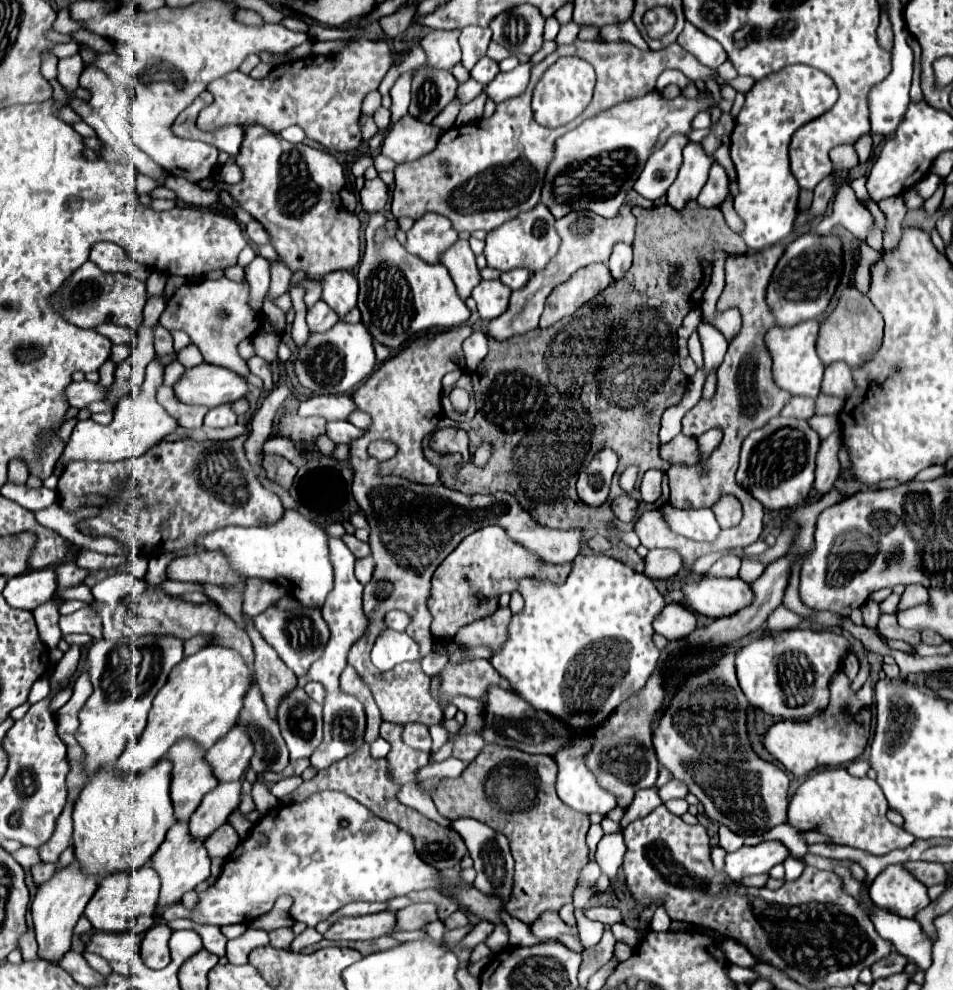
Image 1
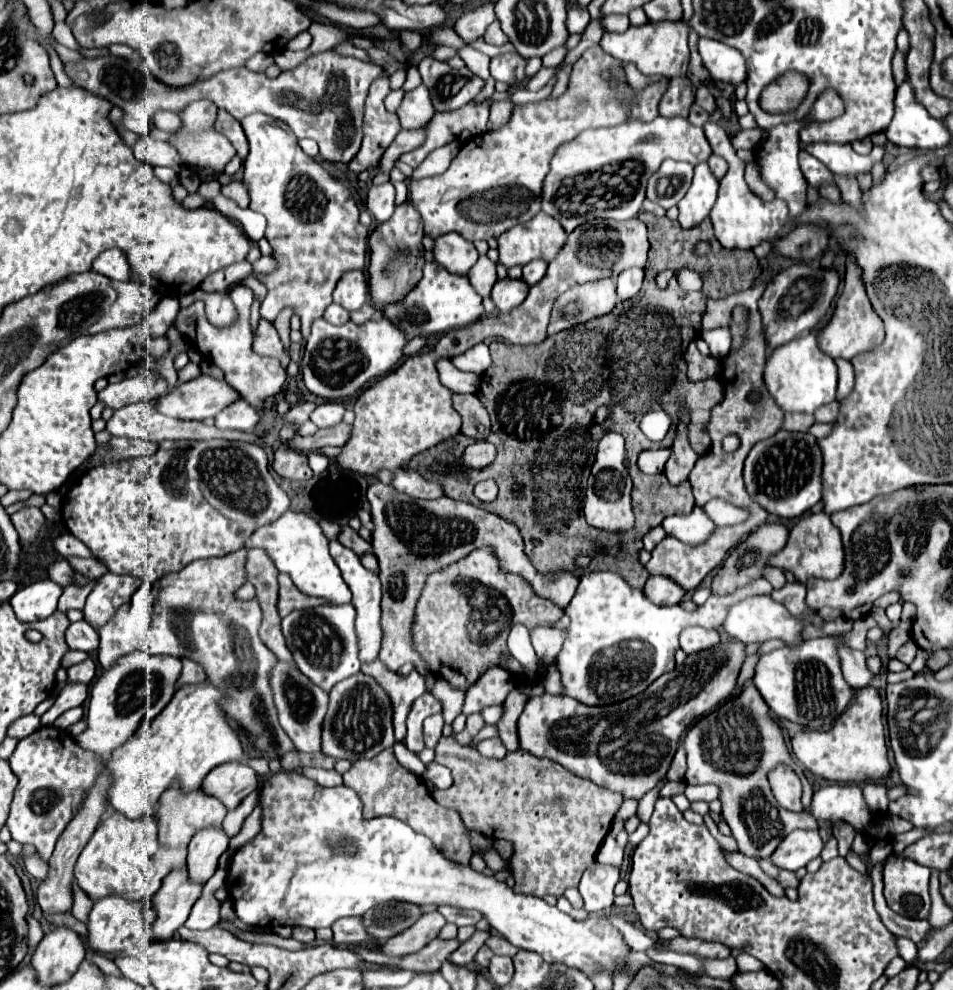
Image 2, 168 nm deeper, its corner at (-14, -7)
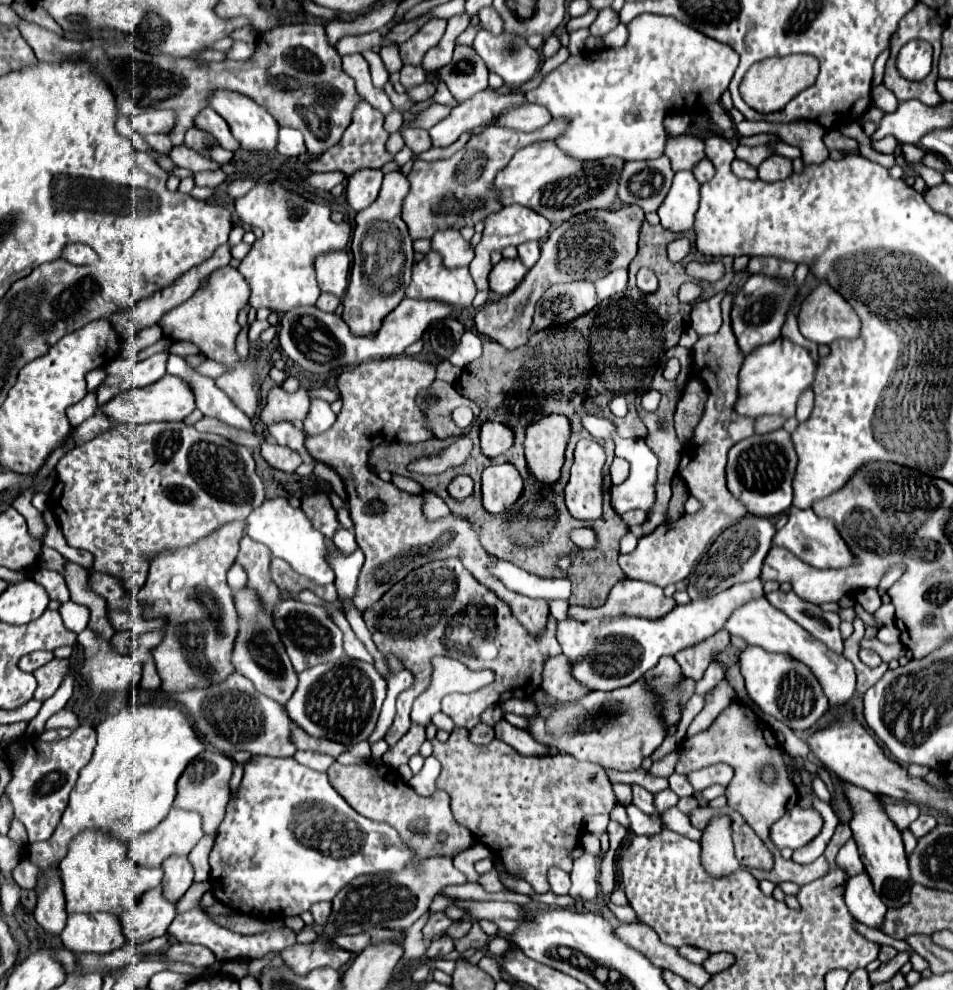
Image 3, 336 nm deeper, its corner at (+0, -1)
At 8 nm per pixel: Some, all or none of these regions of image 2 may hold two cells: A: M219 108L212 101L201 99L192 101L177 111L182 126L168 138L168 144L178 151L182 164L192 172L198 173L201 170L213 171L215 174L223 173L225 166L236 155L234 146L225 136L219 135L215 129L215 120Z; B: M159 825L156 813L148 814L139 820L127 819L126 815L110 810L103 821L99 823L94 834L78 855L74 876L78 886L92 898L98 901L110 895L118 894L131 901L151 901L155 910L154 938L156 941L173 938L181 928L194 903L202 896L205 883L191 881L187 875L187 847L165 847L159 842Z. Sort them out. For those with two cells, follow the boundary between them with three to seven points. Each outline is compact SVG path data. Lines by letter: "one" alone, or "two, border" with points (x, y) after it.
A: one
B: two, border (184, 865), (172, 869), (161, 880), (151, 900)

